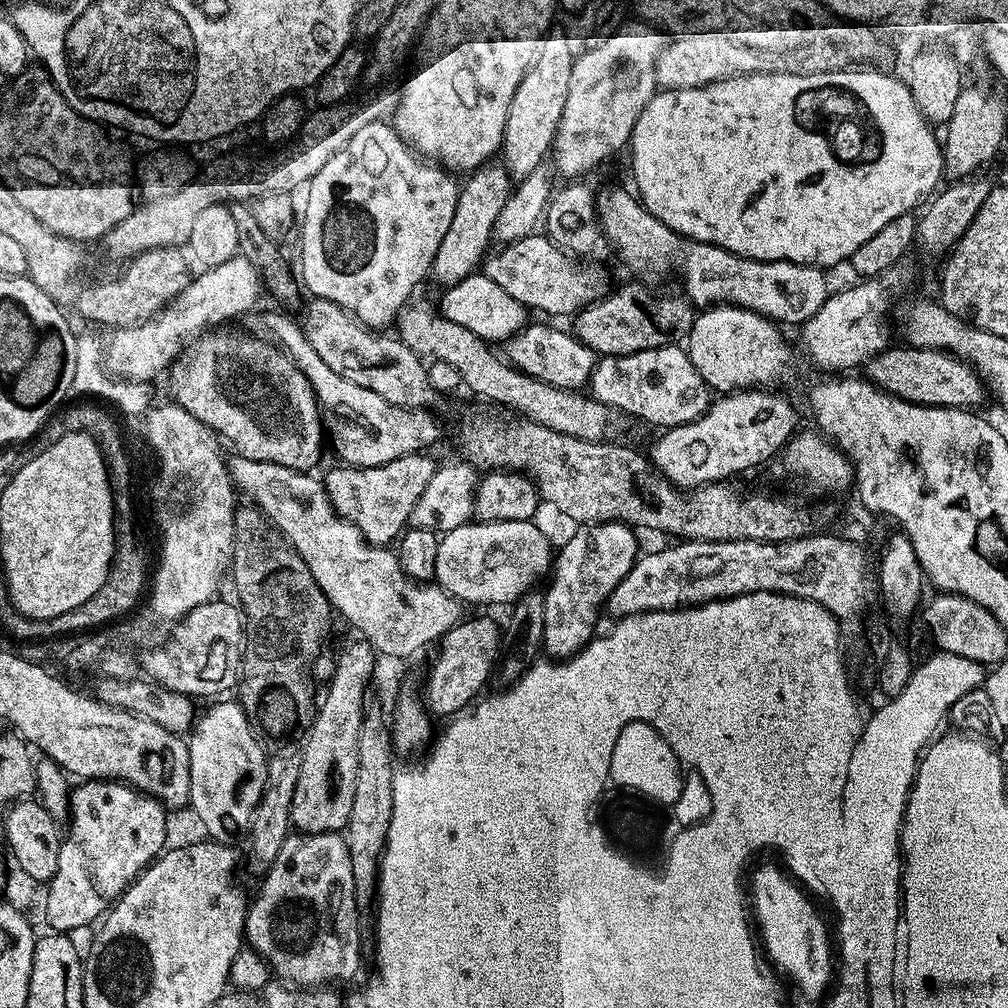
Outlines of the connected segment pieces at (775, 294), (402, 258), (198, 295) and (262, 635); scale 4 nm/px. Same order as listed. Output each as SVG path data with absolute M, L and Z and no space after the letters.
M614 188L601 189L596 197L597 220L601 233L618 250L621 260L632 270L654 276L678 272L682 278L683 295L697 309L734 304L757 312L777 325L802 326L827 302L830 295L825 269L789 260L755 260L742 258L725 248L687 240L659 222L631 192Z
M379 120L362 126L362 130L308 181L307 192L308 201L304 208L302 204L302 219L298 224L298 276L303 287L307 291L309 288L317 300L329 300L342 306L367 328L384 330L387 324L388 327L395 325L397 316L413 299L412 291L431 273L434 254L438 254L438 246L442 246L446 230L450 230L460 193L457 177L439 163L416 155L391 123Z
M235 255L232 259L220 264L217 268L209 268L201 271L201 276L189 281L182 290L182 294L175 296L170 304L150 320L143 320L141 324L129 324L126 328L117 328L111 333L108 344L103 345L102 359L104 367L113 377L122 380L134 380L137 382L152 382L155 376L160 376L169 371L172 361L184 351L186 345L195 340L205 330L220 326L223 320L230 320L234 316L240 316L243 312L251 313L256 303L262 296L262 277L260 271L252 265L245 256Z
M251 502L241 503L235 510L230 580L234 582L235 599L244 615L245 626L244 652L236 687L237 701L243 706L253 731L265 741L282 740L302 731L305 733L316 713L316 700L314 702L314 692L307 676L322 650L334 610L310 568L285 539L283 532Z

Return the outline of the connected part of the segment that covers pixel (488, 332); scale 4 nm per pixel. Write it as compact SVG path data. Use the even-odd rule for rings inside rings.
M482 274L468 276L462 282L444 288L442 294L444 297L441 298L440 304L438 303L440 315L450 322L458 322L458 326L466 326L466 330L489 342L503 342L516 336L530 320L529 309L525 308L522 302L510 298L510 294L502 290L502 286L495 285L490 282L490 278Z

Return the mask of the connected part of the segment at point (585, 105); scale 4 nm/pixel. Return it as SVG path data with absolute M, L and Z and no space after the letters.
M652 26L617 27L593 48L577 55L570 70L566 104L554 143L554 168L572 182L584 178L595 164L629 147L632 131L650 98L658 91L656 63L662 47L661 33Z

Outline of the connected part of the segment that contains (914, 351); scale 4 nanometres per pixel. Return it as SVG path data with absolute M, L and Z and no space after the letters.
M889 346L866 365L867 379L882 392L911 404L925 404L931 408L975 409L986 397L986 385L976 369L965 360L937 348Z

